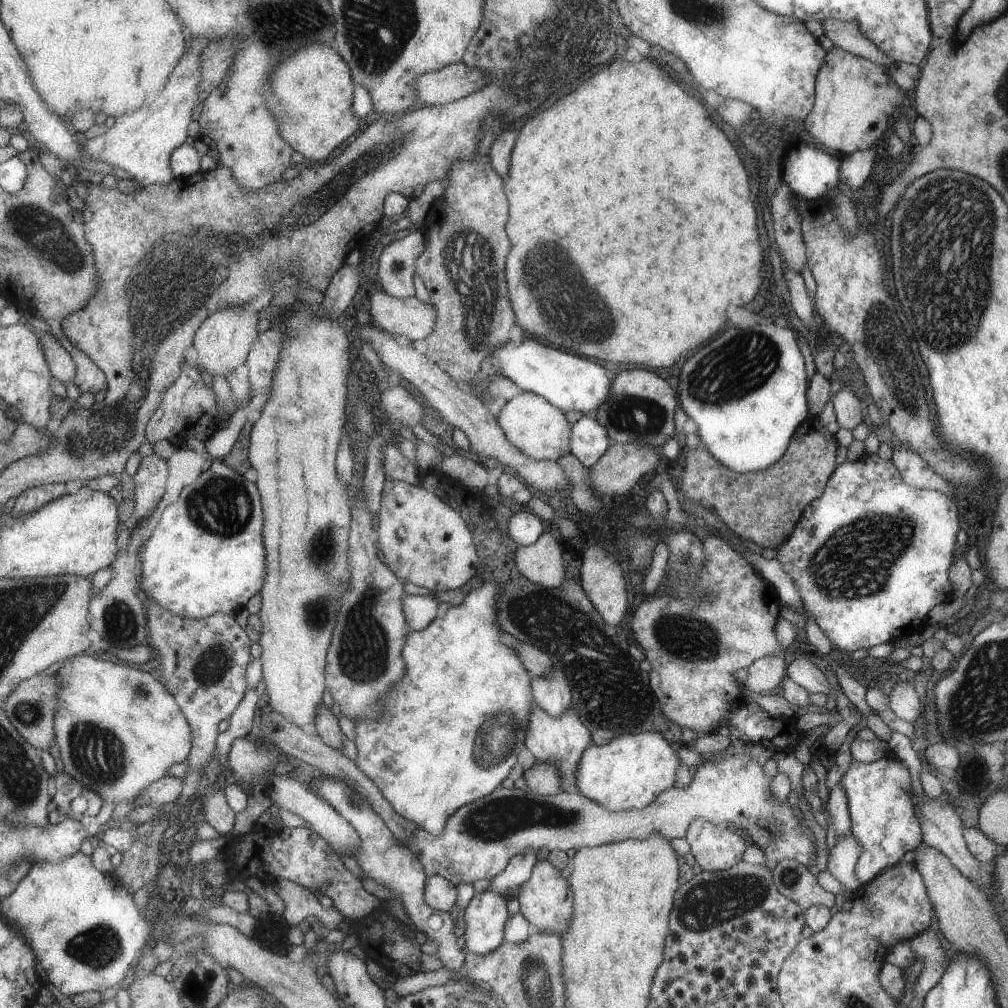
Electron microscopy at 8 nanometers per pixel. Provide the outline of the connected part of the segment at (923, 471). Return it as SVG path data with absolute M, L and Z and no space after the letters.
M903 447L897 451L893 451L890 461L898 468L902 479L910 485L918 489L936 490L946 494L951 493L952 486L931 470L930 465L926 463L916 452L911 452L909 448Z

